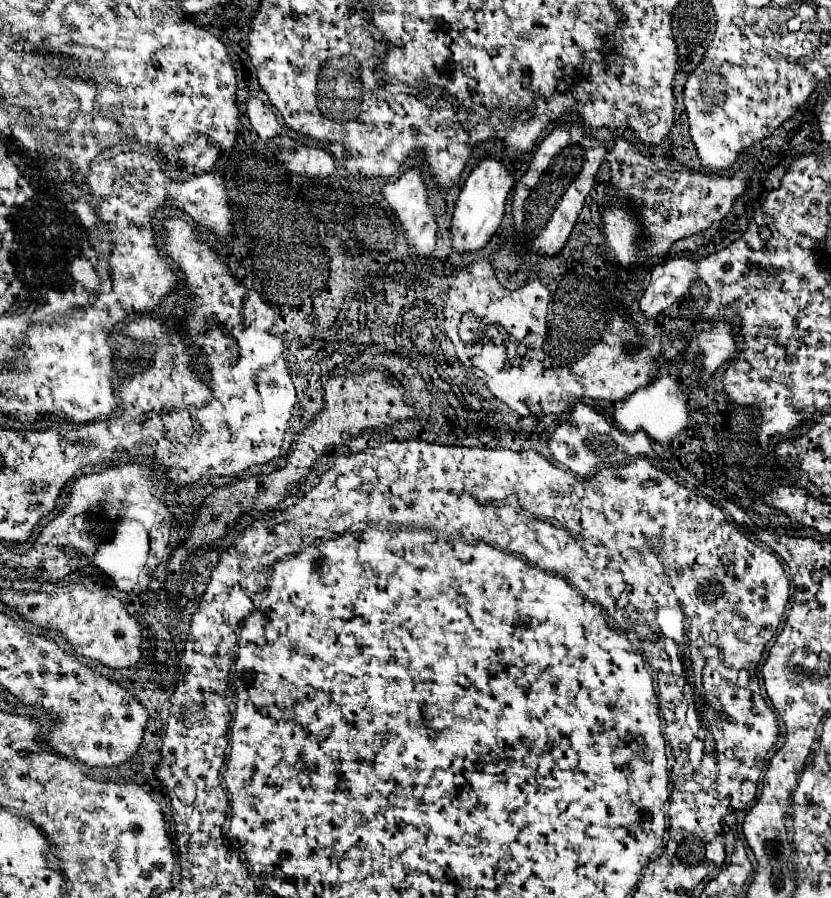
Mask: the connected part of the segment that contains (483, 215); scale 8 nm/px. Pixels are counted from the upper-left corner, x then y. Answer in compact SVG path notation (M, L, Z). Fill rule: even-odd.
M485 156L479 160L479 164L467 176L453 212L453 222L451 222L453 246L459 252L473 252L489 242L489 238L495 234L495 230L501 224L501 218L505 214L505 200L513 184L515 184L513 172L503 164L501 158Z

